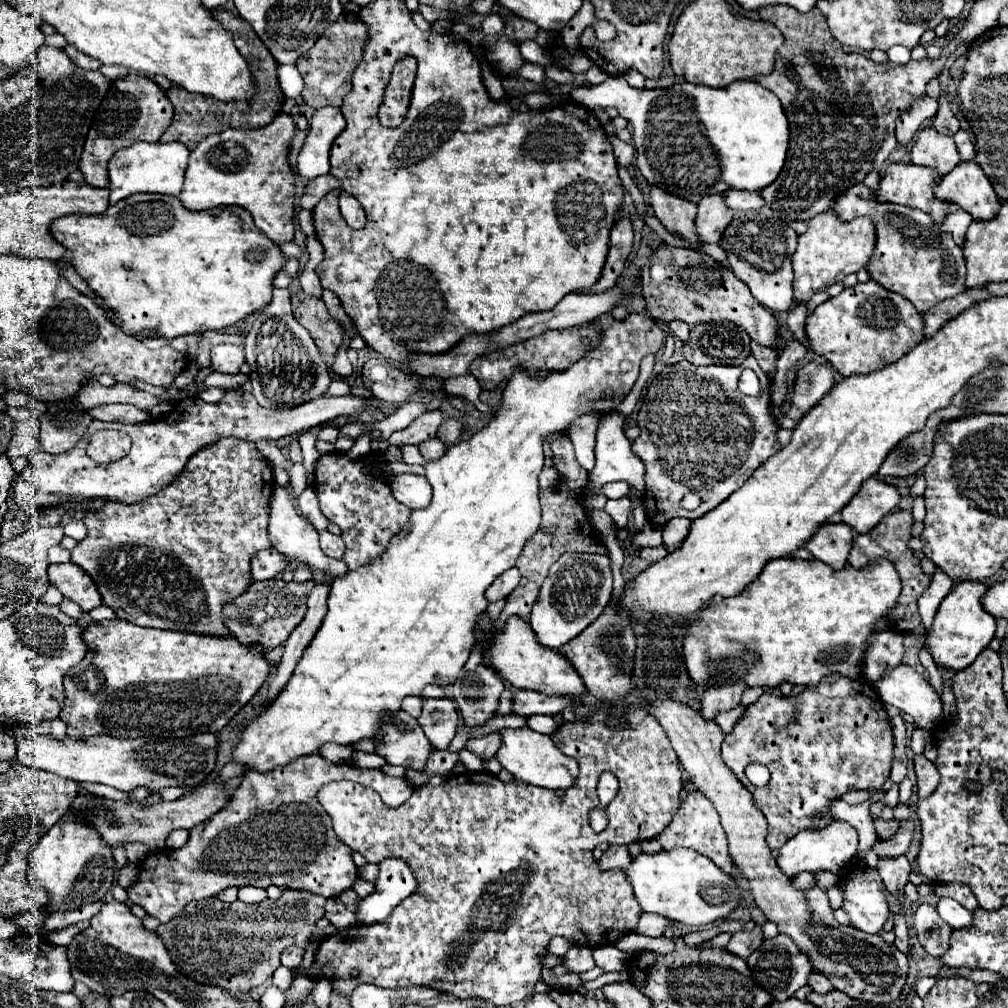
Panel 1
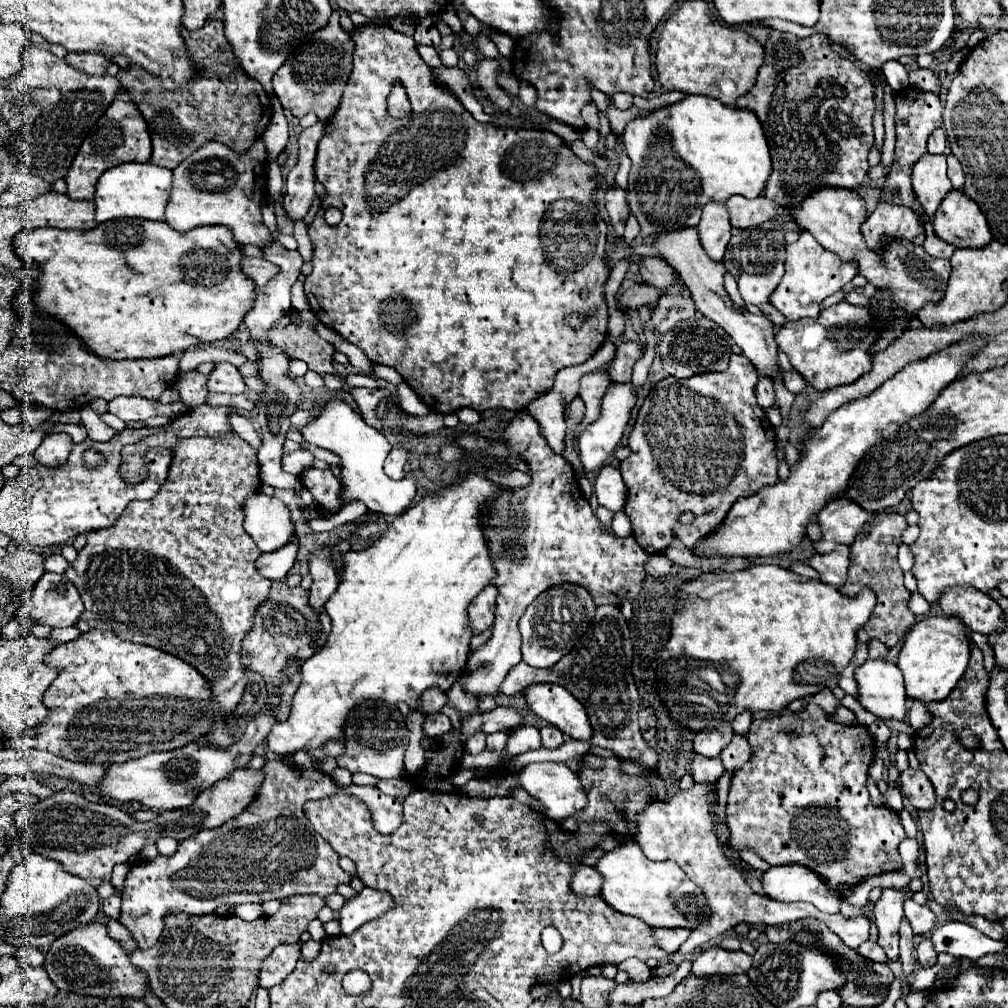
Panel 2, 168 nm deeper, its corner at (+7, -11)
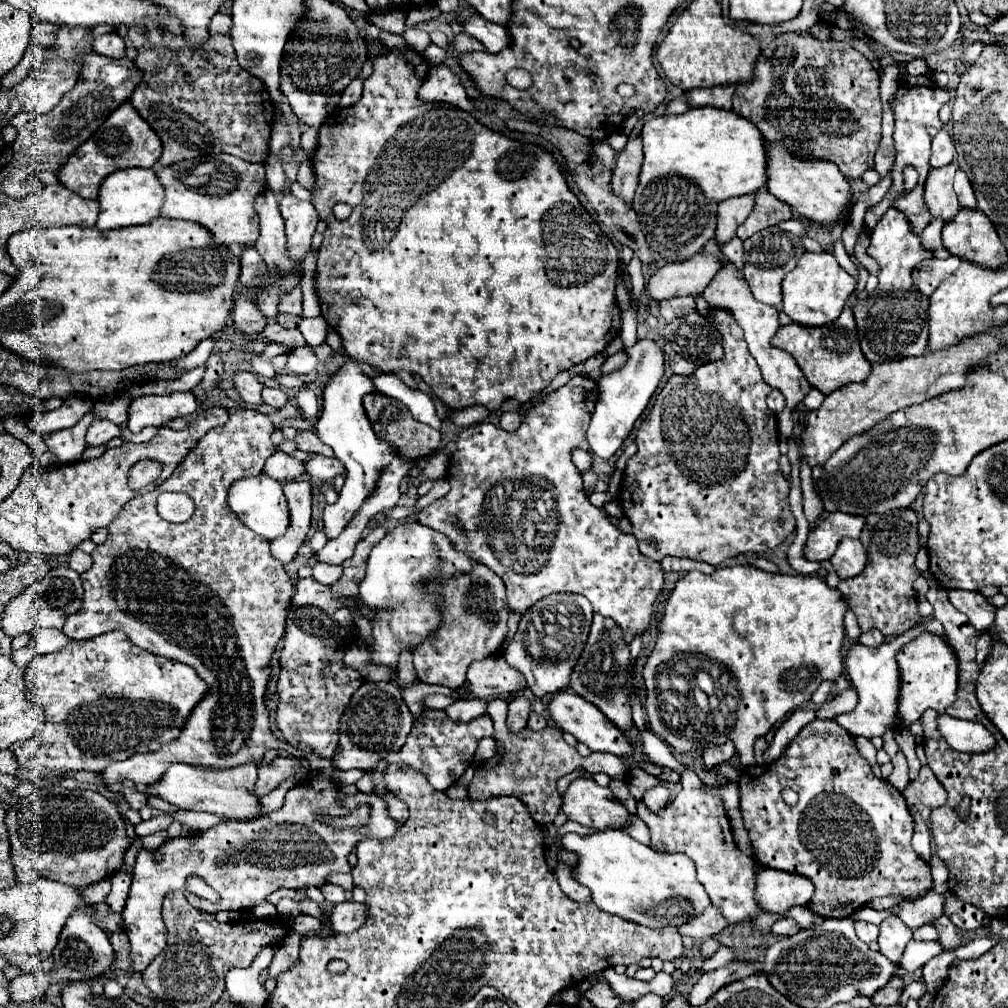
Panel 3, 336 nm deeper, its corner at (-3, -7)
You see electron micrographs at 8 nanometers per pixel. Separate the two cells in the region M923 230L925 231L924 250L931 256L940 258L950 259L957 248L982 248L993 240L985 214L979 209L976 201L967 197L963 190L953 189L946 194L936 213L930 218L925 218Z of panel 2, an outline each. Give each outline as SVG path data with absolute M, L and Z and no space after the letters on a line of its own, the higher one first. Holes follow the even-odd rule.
M963 190L946 194L930 219L936 236L957 248L982 248L993 240L985 214Z
M925 218L923 230L925 231L925 241L923 242L924 250L926 250L928 254L931 254L931 256L950 259L957 249L957 246L942 241L942 238L936 236L930 218Z

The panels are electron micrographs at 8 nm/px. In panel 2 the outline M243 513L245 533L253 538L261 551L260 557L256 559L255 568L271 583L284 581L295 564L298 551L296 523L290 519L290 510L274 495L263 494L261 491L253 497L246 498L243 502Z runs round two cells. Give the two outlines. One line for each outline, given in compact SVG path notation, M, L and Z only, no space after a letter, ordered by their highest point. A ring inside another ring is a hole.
M255 493L253 497L243 502L244 528L256 542L261 553L275 552L296 539L296 523L290 519L291 513L284 502L274 495Z
M295 539L290 544L276 550L275 552L260 553L256 559L255 568L261 576L270 580L284 581L289 575L290 569L294 566L298 551L298 541Z

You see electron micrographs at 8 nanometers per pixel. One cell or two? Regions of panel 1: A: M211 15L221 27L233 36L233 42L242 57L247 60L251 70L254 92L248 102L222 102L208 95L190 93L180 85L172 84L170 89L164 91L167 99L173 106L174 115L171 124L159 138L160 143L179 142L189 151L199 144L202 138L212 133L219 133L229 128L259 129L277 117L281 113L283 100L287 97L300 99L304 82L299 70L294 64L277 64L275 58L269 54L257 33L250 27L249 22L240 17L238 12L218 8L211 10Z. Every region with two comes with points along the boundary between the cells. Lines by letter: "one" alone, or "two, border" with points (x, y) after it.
A: two, border (278, 64), (276, 68), (278, 84), (286, 97)

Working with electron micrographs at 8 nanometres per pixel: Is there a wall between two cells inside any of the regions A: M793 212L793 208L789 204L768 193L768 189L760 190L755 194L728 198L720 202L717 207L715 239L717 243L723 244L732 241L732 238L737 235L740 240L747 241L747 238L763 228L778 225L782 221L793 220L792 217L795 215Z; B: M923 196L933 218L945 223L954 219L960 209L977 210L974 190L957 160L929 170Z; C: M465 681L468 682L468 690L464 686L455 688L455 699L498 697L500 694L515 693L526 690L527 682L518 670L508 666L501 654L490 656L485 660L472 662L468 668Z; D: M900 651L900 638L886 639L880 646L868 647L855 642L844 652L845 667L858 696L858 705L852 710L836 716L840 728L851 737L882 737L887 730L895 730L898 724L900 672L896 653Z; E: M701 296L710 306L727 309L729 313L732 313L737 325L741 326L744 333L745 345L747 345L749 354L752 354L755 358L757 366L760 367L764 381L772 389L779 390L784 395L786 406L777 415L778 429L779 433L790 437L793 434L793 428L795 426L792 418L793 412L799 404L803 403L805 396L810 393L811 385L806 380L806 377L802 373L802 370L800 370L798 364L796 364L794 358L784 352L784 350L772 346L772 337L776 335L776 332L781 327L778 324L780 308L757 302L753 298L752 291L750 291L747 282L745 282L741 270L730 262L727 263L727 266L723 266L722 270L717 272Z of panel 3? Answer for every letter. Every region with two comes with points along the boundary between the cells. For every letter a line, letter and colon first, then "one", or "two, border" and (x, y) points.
A: two, border (755, 194), (751, 212), (736, 228), (737, 234)
B: two, border (958, 168), (954, 172), (952, 189), (961, 208)
C: one
D: one
E: one

